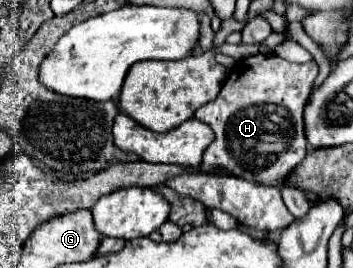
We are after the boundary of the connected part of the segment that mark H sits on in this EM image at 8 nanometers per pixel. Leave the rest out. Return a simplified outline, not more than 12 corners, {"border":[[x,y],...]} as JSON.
{"border":[[237,61],[195,111],[203,173],[279,185],[307,153],[315,61]]}

